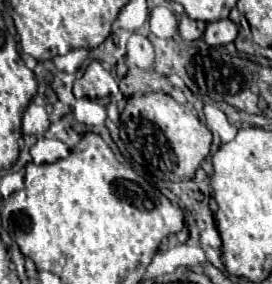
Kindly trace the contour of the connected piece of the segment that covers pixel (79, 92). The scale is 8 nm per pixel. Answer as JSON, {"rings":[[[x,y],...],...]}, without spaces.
{"rings":[[[92,61],[84,75],[73,85],[73,94],[76,98],[95,99],[108,96],[120,100],[118,92],[120,89],[116,75],[104,69],[99,61]]]}

